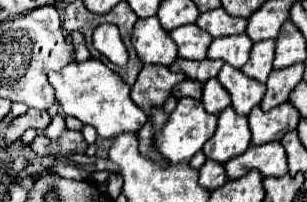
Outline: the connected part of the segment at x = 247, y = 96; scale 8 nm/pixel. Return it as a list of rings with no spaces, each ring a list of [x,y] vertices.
[[[223,65],[217,79],[229,91],[231,105],[235,107],[235,111],[243,115],[247,115],[255,105],[261,103],[267,89],[265,83],[249,79],[241,69],[235,69],[231,65]]]

